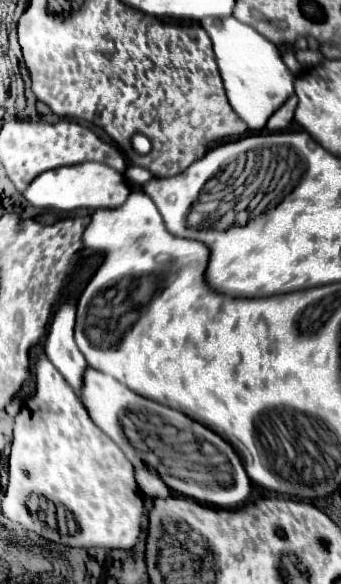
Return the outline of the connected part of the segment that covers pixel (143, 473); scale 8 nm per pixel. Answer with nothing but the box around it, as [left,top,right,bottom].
[135,466,171,498]

